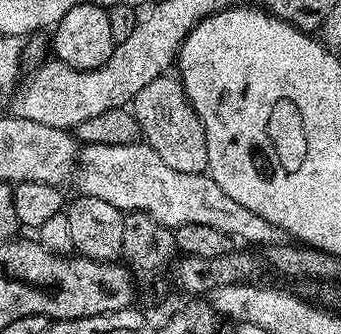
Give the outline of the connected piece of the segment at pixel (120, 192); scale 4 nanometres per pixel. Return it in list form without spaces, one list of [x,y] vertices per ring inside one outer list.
[[[144,141],[131,145],[90,143],[82,146],[79,151],[79,179],[80,175],[80,194],[100,197],[126,213],[148,211],[155,221],[174,229],[179,225],[211,225],[232,235],[234,240],[241,242],[242,239],[245,242],[242,244],[259,243],[263,249],[282,245],[287,239],[279,225],[259,217],[259,213],[251,213],[251,209],[227,197],[227,193],[215,185],[212,175],[179,173],[179,169],[171,169],[171,165],[167,165],[163,157],[159,157],[159,153]]]

